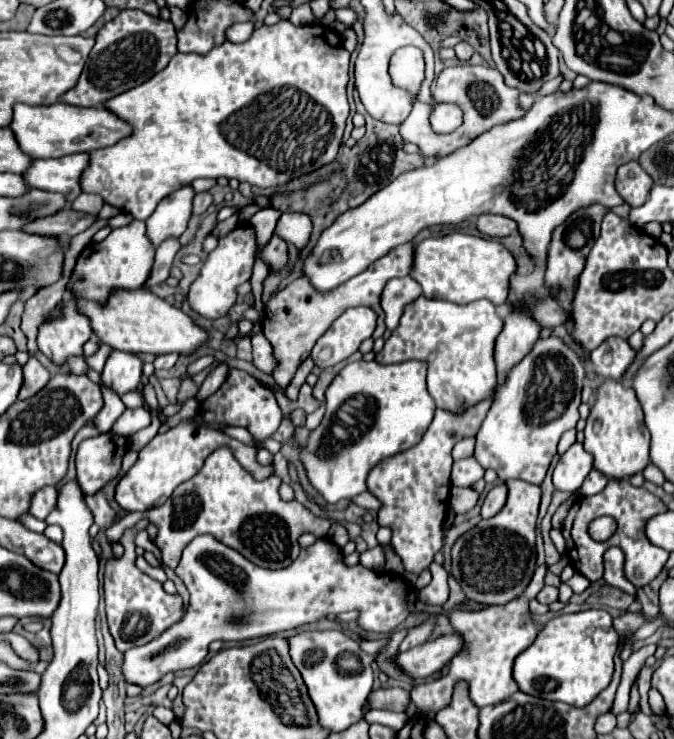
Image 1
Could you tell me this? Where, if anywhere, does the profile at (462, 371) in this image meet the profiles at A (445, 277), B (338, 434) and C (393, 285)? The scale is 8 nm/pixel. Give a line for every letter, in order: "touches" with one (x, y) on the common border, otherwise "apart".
A: touches (461, 304)
B: touches (425, 378)
C: touches (403, 310)

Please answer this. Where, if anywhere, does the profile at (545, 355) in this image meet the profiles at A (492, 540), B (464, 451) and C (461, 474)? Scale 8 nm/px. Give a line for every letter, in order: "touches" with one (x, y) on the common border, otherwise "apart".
A: touches (522, 479)
B: touches (474, 446)
C: touches (479, 462)

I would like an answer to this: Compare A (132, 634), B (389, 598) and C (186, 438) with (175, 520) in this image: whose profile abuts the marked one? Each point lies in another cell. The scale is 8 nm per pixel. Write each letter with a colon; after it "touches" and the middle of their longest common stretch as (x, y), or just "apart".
A: touches (127, 530)
B: touches (237, 551)
C: touches (197, 472)

